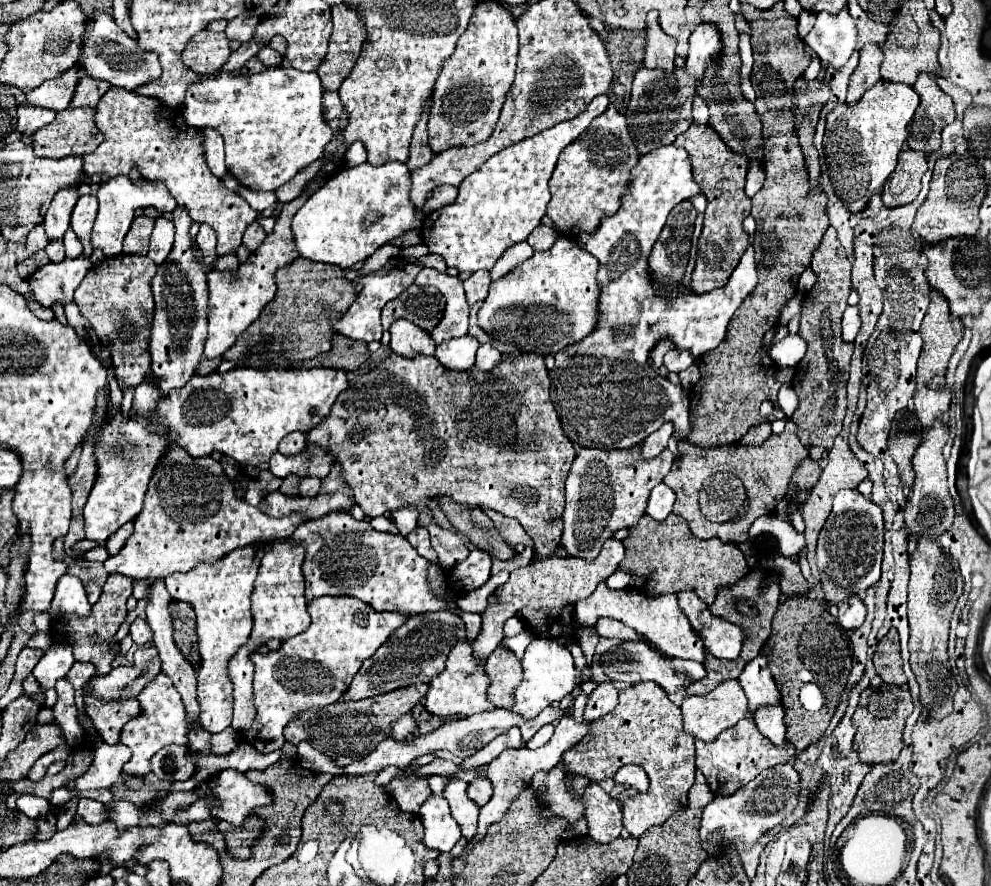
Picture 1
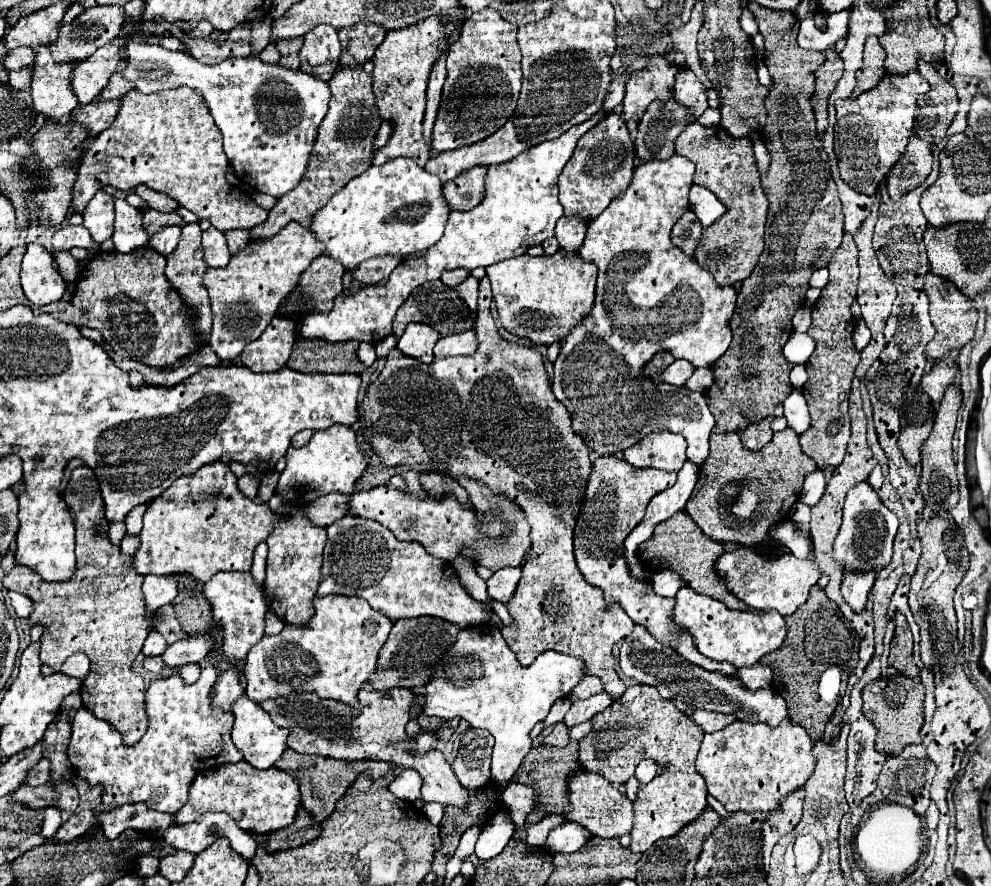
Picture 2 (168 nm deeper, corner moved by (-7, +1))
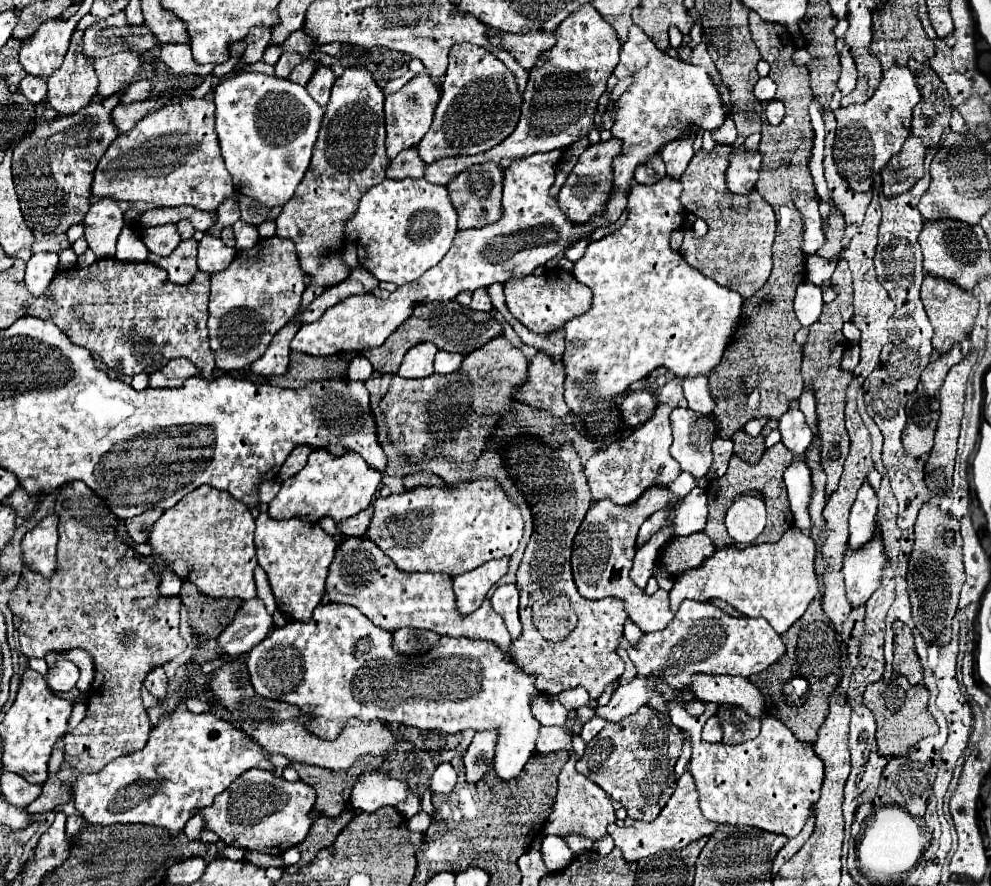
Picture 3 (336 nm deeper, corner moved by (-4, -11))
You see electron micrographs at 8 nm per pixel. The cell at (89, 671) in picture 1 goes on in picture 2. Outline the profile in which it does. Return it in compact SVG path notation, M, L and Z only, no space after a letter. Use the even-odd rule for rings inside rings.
M73 653L61 667L61 671L65 671L69 677L77 677L77 679L85 679L89 675L89 659L85 653Z

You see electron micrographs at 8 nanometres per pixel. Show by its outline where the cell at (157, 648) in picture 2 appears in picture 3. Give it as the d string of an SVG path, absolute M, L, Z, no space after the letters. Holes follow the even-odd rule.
M156 667L148 677L146 677L146 683L144 687L158 699L158 701L164 701L166 699L166 691L168 691L168 677L164 675L162 667Z

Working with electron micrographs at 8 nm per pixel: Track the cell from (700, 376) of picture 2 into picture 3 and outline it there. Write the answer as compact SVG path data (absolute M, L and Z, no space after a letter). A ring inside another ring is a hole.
M704 375L684 379L684 397L688 401L688 407L696 413L708 415L714 409L714 399L708 393L708 379Z

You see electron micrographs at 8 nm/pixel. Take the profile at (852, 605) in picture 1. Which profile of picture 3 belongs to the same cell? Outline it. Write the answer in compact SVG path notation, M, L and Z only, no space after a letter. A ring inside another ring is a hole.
M878 529L872 541L862 545L862 549L846 547L842 573L846 579L846 593L852 607L864 605L868 597L880 587L882 571L886 563L888 563L888 555Z

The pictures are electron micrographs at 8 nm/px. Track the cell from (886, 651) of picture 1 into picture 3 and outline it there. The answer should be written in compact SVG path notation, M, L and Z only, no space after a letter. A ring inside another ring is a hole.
M902 621L894 623L894 671L904 675L912 685L918 685L924 673L914 647L914 633Z

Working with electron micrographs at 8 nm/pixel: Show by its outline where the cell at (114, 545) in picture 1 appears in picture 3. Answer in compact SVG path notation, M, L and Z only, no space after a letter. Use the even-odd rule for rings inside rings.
M150 509L142 515L136 515L136 517L124 521L126 531L134 539L134 543L148 543L148 533L150 533L152 525L160 519L162 513L164 513L162 509Z

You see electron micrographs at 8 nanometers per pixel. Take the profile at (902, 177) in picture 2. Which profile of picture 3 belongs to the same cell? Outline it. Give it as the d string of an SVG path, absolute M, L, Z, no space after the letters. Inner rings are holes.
M910 135L902 149L882 167L882 189L886 197L900 195L908 191L924 173L924 143Z

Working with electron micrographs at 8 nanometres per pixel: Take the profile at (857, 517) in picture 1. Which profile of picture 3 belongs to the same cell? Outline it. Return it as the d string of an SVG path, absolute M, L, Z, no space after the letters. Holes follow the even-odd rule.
M866 481L860 491L858 497L852 505L850 511L850 539L848 545L852 549L862 547L864 543L868 543L876 531L876 507L878 507L878 497L872 489L872 485Z

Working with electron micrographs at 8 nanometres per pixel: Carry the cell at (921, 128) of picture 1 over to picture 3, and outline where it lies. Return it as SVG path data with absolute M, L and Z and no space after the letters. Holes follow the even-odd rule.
M912 63L910 69L914 69L916 85L922 93L922 101L914 107L912 133L920 137L926 147L934 147L938 145L940 135L950 121L950 95L940 77L930 67Z

